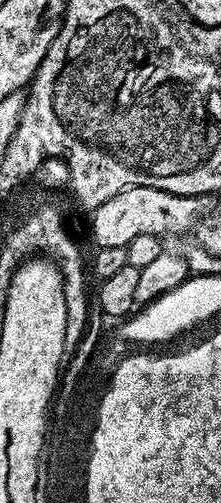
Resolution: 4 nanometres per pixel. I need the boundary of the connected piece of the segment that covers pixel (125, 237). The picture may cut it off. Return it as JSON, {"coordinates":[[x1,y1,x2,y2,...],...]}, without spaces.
{"coordinates":[[129,188,116,198,108,198,104,206,93,209,90,220,90,232,94,235,98,248,120,246,126,249,132,238,140,238,140,234,152,234,169,238,186,232,198,220,199,197,177,196,155,188]]}

